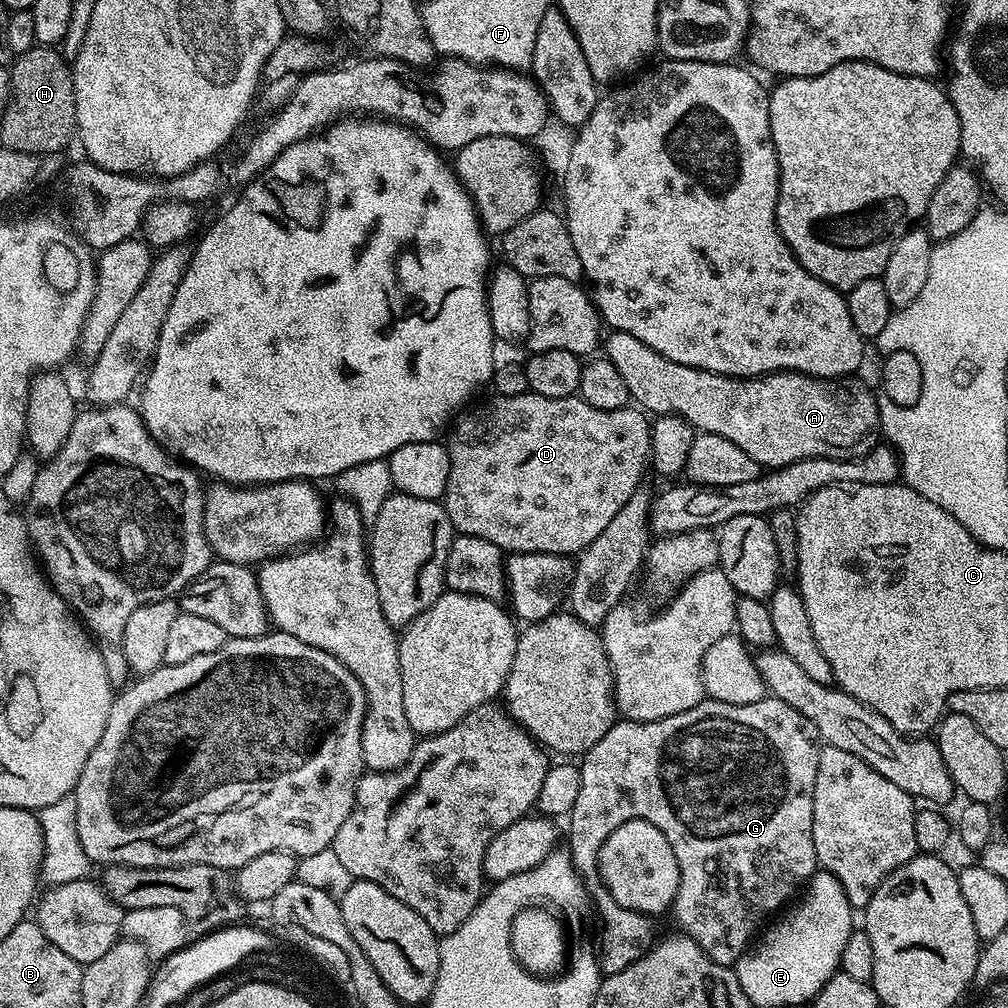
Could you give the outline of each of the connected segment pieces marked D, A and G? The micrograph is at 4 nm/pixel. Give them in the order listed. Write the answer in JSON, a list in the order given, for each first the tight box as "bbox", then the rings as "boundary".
[{"bbox":[442,391,650,557],"boundary":[[[526,391],[513,396],[493,395],[489,404],[476,408],[473,412],[465,411],[463,415],[451,425],[452,433],[446,439],[448,450],[448,485],[444,487],[442,505],[450,518],[455,531],[462,536],[477,536],[486,538],[486,542],[494,542],[505,553],[541,552],[542,554],[554,554],[555,556],[575,557],[584,551],[602,530],[610,524],[611,519],[622,506],[626,506],[633,492],[637,491],[640,480],[640,471],[646,468],[646,455],[650,450],[650,422],[645,413],[636,406],[625,406],[614,410],[602,410],[592,404],[581,400],[579,395],[573,394],[562,398],[548,398],[534,391]]]},{"bbox":[602,330,879,470],"boundary":[[[615,330],[607,333],[602,352],[610,362],[614,362],[618,374],[622,374],[622,382],[626,382],[629,397],[641,409],[656,412],[652,414],[679,417],[697,433],[718,434],[734,442],[738,450],[746,450],[756,464],[768,470],[785,468],[806,458],[859,460],[877,443],[879,412],[876,409],[876,396],[864,388],[851,388],[848,382],[839,379],[822,380],[819,376],[807,376],[801,372],[770,372],[751,378],[719,376],[716,372],[704,372],[701,368],[682,366],[668,360],[646,346],[646,342],[634,338],[634,334]]]},{"bbox":[570,698,818,966],"boundary":[[[705,698],[700,703],[690,706],[690,710],[682,710],[682,714],[674,714],[670,718],[661,720],[621,719],[613,724],[610,730],[606,730],[606,734],[602,734],[602,738],[598,738],[598,742],[594,742],[592,748],[583,753],[578,764],[580,770],[578,798],[574,802],[570,816],[604,816],[604,812],[606,812],[604,804],[608,804],[610,800],[624,804],[624,798],[636,798],[634,804],[638,804],[638,820],[650,822],[654,826],[658,826],[658,830],[662,830],[662,834],[666,838],[666,842],[670,842],[670,846],[674,850],[674,858],[678,862],[680,881],[676,896],[672,899],[670,912],[671,915],[676,915],[676,920],[680,923],[679,931],[697,944],[709,959],[716,964],[725,966],[735,965],[737,958],[753,943],[761,925],[773,914],[779,913],[797,895],[798,890],[807,885],[812,878],[812,873],[818,868],[814,838],[812,837],[812,795],[814,794],[818,748],[817,745],[812,745],[813,733],[798,710],[794,710],[789,704],[768,703],[731,704]]]}]

